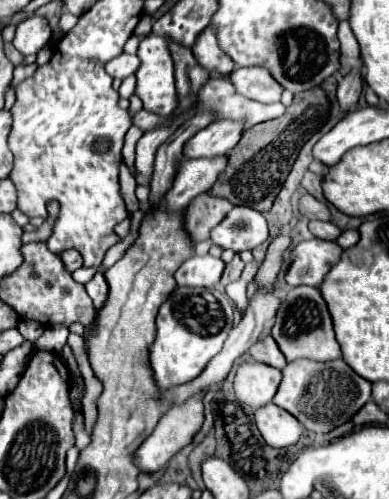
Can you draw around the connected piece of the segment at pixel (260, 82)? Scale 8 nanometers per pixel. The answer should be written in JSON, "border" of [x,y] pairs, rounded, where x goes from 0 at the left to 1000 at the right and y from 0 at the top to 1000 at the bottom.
{"border":[[[620,134],[594,146],[594,166],[609,186],[671,202],[707,206],[722,198],[728,174],[702,158],[702,150],[681,134]]]}

